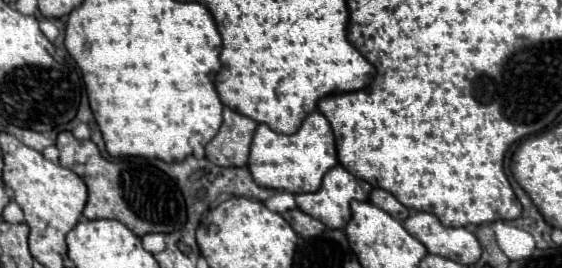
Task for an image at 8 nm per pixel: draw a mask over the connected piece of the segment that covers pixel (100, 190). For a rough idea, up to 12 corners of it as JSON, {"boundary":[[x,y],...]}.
{"boundary":[[58,133],[60,165],[88,187],[86,219],[138,237],[184,227],[178,185],[148,159],[106,161]]}

